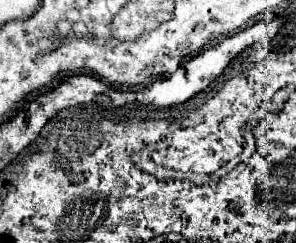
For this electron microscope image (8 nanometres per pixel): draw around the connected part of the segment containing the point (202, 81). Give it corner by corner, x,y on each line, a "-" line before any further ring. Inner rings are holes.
249,27
249,29
245,29
245,31
239,31
239,33
235,33
233,37
227,37
227,39
223,39
221,43
217,43
215,47
205,49
205,51
199,53
197,57
189,59
189,63
185,63
185,67
181,67
177,73
173,73
173,75
169,75
169,77
165,77
165,79
161,79
161,81
157,81
157,83
153,83
153,85
149,85
149,87
143,89
143,91
125,93
125,103
135,103
135,101
137,101
137,103
141,103
141,105
153,105
153,107
157,107
157,109
181,105
181,103
185,103
187,99
195,97
199,91
203,91
211,81
215,81
215,79
225,71
225,67
231,63
233,57
237,57
245,47
253,45
253,43
257,43
257,41
259,41
259,35
257,35
255,29

